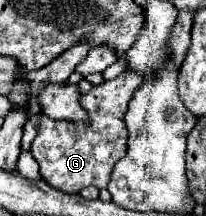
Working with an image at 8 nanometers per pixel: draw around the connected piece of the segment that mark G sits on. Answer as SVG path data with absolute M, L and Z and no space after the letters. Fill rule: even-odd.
M125 70L115 80L103 82L91 92L83 94L83 108L87 108L89 112L91 126L65 120L51 120L43 116L39 134L31 144L31 154L39 162L39 172L43 180L51 184L51 188L67 194L79 194L79 190L85 186L107 188L115 162L121 160L127 150L127 128L123 116L135 88L141 82L143 82L141 74Z

